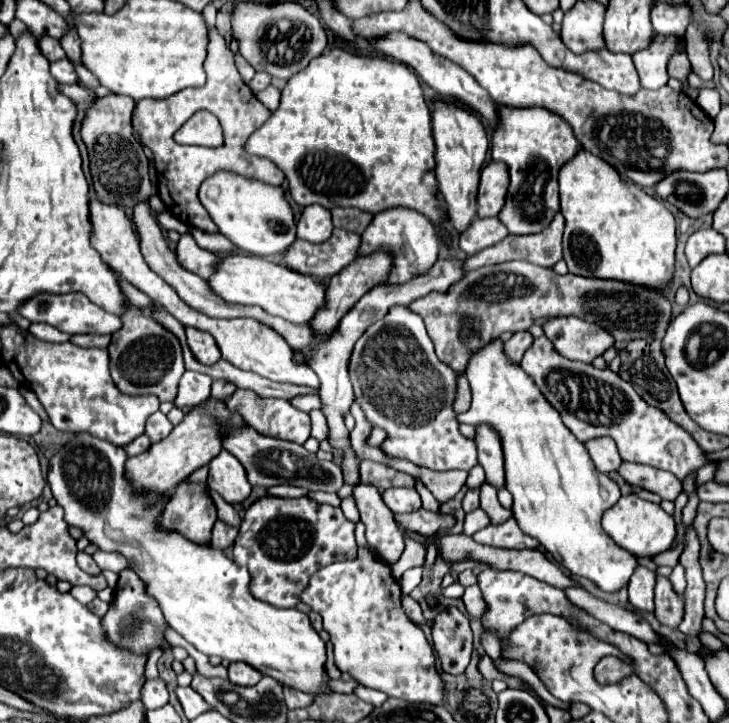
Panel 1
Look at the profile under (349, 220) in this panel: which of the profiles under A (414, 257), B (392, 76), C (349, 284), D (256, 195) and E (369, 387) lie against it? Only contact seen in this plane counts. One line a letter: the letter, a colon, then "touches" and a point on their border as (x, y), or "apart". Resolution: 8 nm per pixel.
A: touches (367, 225)
B: touches (353, 207)
C: apart
D: apart
E: apart

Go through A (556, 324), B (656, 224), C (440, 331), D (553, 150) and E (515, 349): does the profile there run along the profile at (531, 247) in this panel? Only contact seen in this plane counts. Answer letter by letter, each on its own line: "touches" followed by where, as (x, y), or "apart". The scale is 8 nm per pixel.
A: apart
B: touches (563, 232)
C: touches (509, 261)
D: touches (537, 231)
E: apart

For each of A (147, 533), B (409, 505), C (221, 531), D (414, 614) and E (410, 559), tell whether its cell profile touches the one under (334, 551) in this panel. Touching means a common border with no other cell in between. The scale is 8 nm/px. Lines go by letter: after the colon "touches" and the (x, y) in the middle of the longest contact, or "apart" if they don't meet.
A: touches (252, 594)
B: apart
C: touches (236, 535)
D: apart
E: apart

